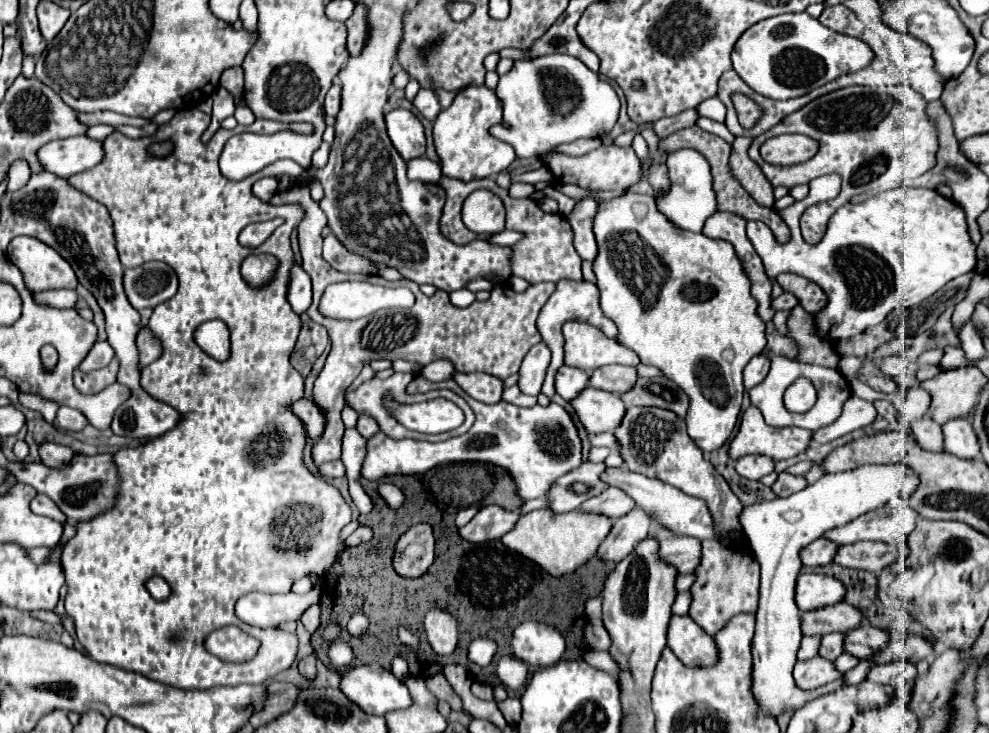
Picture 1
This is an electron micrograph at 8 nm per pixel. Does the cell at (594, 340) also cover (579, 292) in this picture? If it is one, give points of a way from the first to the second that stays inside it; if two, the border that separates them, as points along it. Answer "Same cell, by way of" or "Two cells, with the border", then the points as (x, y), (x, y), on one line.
Two cells, with the border (565, 364), (564, 345), (566, 340), (563, 334), (563, 326), (568, 321), (589, 323), (601, 329), (607, 336), (617, 340)

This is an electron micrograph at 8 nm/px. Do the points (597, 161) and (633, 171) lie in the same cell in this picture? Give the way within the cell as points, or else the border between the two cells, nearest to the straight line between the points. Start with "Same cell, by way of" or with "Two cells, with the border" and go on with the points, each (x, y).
Same cell, by way of (622, 163)

